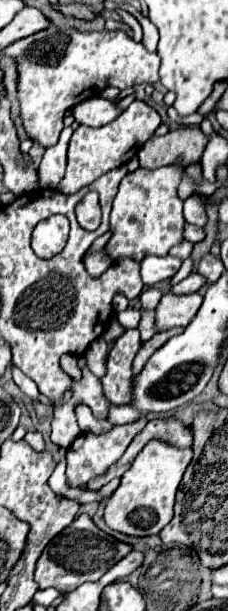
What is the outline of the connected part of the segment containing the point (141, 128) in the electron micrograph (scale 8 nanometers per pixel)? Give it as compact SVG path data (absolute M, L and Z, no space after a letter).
M135 99L113 123L109 123L105 127L93 129L93 127L81 125L79 129L73 131L73 137L69 141L67 169L65 169L65 175L63 175L61 183L57 185L57 189L61 193L75 193L81 187L93 183L105 171L111 171L119 165L125 165L139 151L139 147L153 137L159 123L161 123L159 113L153 107L149 107L147 103Z

